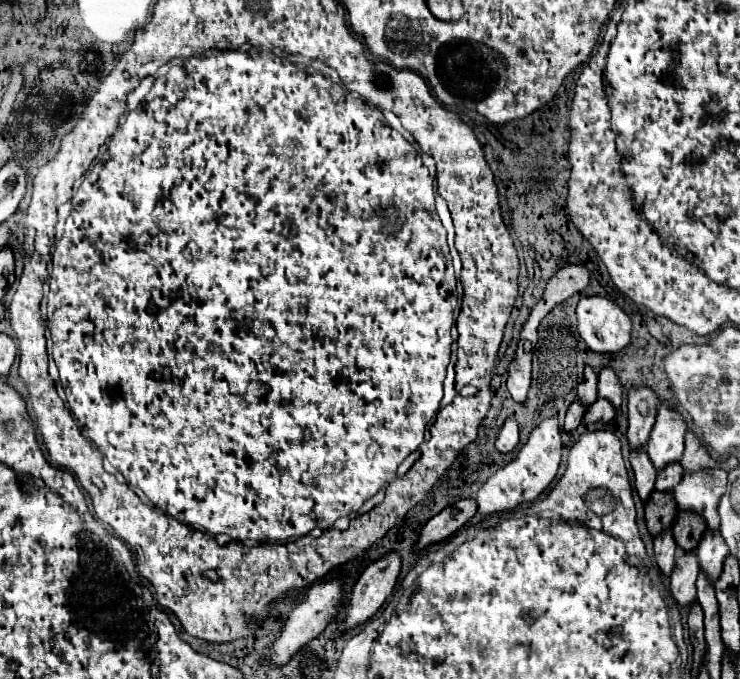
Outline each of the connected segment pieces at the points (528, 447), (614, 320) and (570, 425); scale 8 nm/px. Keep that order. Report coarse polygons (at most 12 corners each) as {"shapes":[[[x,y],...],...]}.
{"shapes":[[[558,419],[534,427],[528,443],[482,485],[490,515],[534,501],[562,459]],[[582,297],[580,337],[592,351],[630,343],[632,321],[606,297]],[[582,401],[568,407],[564,429],[574,431],[586,413]]]}

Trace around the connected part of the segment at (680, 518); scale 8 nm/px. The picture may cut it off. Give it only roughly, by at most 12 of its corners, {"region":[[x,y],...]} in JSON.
{"region":[[678,511],[672,525],[680,549],[698,547],[704,531],[704,519],[694,513]]}

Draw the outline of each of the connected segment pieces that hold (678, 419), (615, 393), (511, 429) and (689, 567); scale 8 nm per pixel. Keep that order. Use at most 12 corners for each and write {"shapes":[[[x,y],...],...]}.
{"shapes":[[[662,403],[646,445],[656,469],[682,457],[684,417]],[[604,367],[598,373],[598,395],[616,409],[622,401],[614,369]],[[506,419],[496,449],[510,453],[518,445],[518,423]],[[678,553],[670,589],[686,609],[696,599],[696,553]]]}

